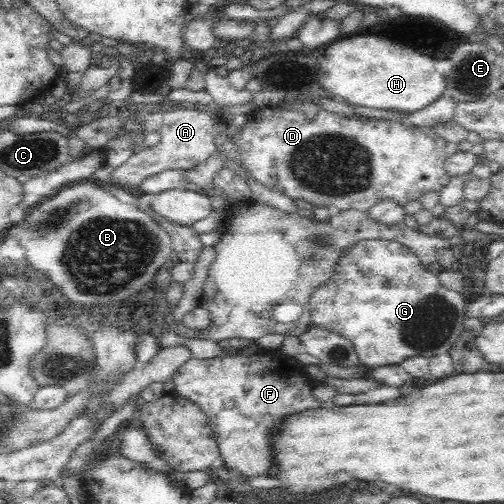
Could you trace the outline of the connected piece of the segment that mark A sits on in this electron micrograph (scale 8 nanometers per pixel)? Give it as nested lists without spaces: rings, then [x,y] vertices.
[[[182,106],[176,110],[170,110],[170,112],[166,111],[163,114],[159,143],[148,151],[134,153],[124,164],[112,169],[106,183],[114,188],[128,191],[136,189],[147,176],[152,176],[152,174],[167,170],[193,169],[217,152],[219,147],[218,127],[218,120],[207,109],[200,110]]]

